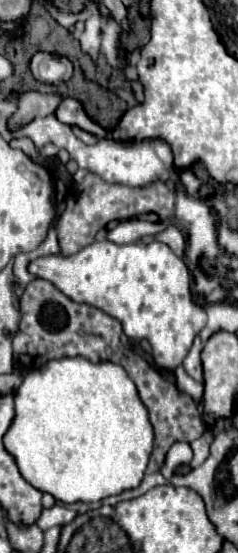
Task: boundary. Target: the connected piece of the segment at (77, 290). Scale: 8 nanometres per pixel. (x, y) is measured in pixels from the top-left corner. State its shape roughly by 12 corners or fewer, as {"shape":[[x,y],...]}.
{"shape":[[99,240],[29,272],[183,362],[207,322],[161,242]]}

